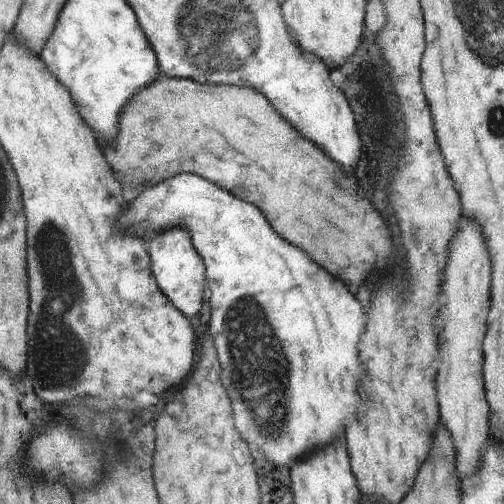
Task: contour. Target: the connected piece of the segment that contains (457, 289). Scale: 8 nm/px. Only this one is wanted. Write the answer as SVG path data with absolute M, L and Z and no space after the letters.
M476 224L460 230L456 236L456 248L452 248L452 264L448 264L448 280L444 280L446 296L446 324L444 324L444 368L436 376L440 384L438 398L442 424L456 440L456 460L460 460L460 478L468 478L480 470L482 454L489 447L490 406L486 402L482 366L486 366L486 354L482 354L484 336L487 336L486 318L491 306L491 257L486 252L484 238Z

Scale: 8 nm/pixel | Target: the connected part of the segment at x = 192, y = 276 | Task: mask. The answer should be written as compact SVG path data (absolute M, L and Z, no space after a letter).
M177 227L152 237L146 246L151 252L152 272L155 272L162 291L170 297L172 304L175 304L184 316L188 316L189 319L196 318L204 302L204 288L208 280L205 262L192 246L190 233Z

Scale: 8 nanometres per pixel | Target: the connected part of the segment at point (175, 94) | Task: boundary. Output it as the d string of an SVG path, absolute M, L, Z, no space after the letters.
M156 78L144 92L140 92L140 96L134 96L128 108L124 108L124 116L120 116L120 128L116 134L118 138L112 146L104 148L104 156L108 156L108 164L112 164L112 172L116 172L116 180L130 188L140 188L146 184L152 186L182 172L204 176L214 184L220 184L220 188L228 188L228 192L240 196L240 200L248 200L258 208L264 208L264 216L272 220L272 228L276 228L280 236L292 240L292 244L308 252L316 264L328 268L332 276L354 284L356 288L362 286L366 276L370 276L374 270L392 272L396 246L390 240L390 230L384 218L376 212L370 200L356 194L352 176L336 166L318 146L302 138L290 124L260 92L252 88L210 86L184 78Z

